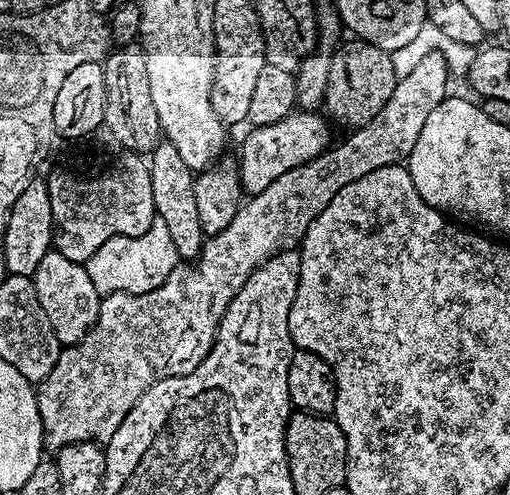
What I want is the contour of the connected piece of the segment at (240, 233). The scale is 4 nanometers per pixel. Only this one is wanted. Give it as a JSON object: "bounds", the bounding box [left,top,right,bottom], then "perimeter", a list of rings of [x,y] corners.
{"bounds":[35,51,449,453],"perimeter":[[[440,51],[429,53],[396,82],[393,97],[385,101],[381,113],[377,113],[373,121],[369,121],[364,127],[354,128],[348,134],[351,135],[348,139],[343,139],[340,143],[338,140],[313,161],[281,173],[281,177],[277,177],[277,181],[273,181],[269,189],[261,189],[261,193],[250,196],[240,206],[233,221],[229,221],[229,225],[225,225],[221,233],[210,236],[193,261],[176,262],[169,277],[165,277],[165,281],[161,281],[157,289],[149,289],[145,293],[112,291],[104,294],[99,301],[95,324],[79,343],[72,343],[60,350],[57,365],[53,365],[49,377],[38,384],[35,396],[37,409],[41,413],[44,448],[51,450],[52,447],[52,452],[58,453],[64,447],[92,441],[106,445],[146,390],[165,378],[185,375],[197,368],[214,344],[218,323],[229,301],[241,289],[241,285],[245,285],[251,272],[276,250],[275,243],[285,242],[290,235],[306,235],[312,221],[322,213],[325,205],[329,205],[329,201],[333,201],[333,197],[337,197],[337,193],[345,185],[365,177],[365,173],[373,173],[373,169],[398,164],[410,155],[429,113],[448,98],[447,79],[449,80],[449,72],[445,57]]]}

